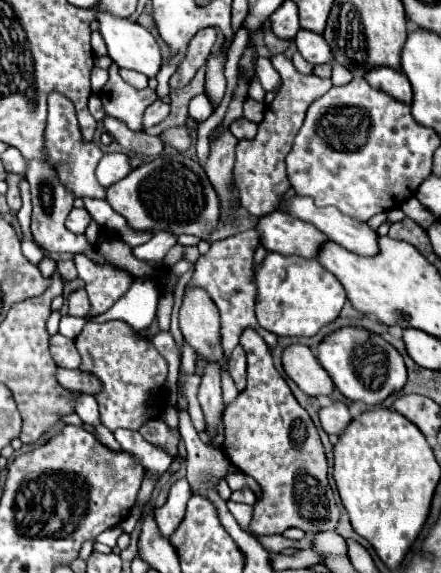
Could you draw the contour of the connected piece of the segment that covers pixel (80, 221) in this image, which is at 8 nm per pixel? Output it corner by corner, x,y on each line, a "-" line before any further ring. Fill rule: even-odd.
73,209
65,221
65,227
71,233
85,233
85,227
89,225
89,221
91,221
91,215
85,209

